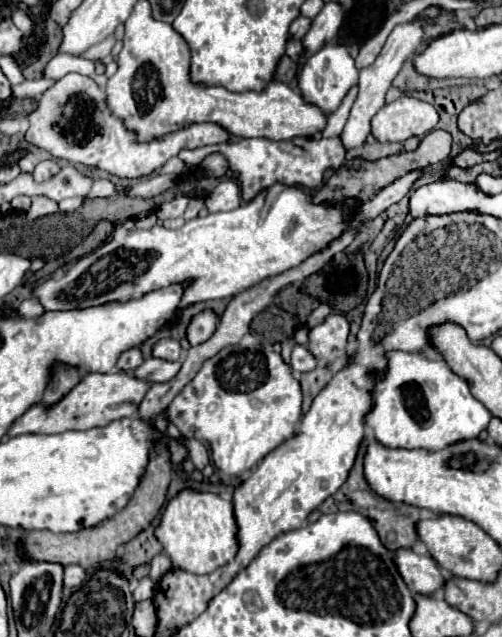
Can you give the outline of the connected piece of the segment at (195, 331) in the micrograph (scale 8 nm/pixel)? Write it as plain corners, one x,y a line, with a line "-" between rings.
203,309
197,315
193,315
193,319
187,325
187,341
191,345
199,345
203,341
207,341
211,337
211,333
217,327
217,313
213,309

